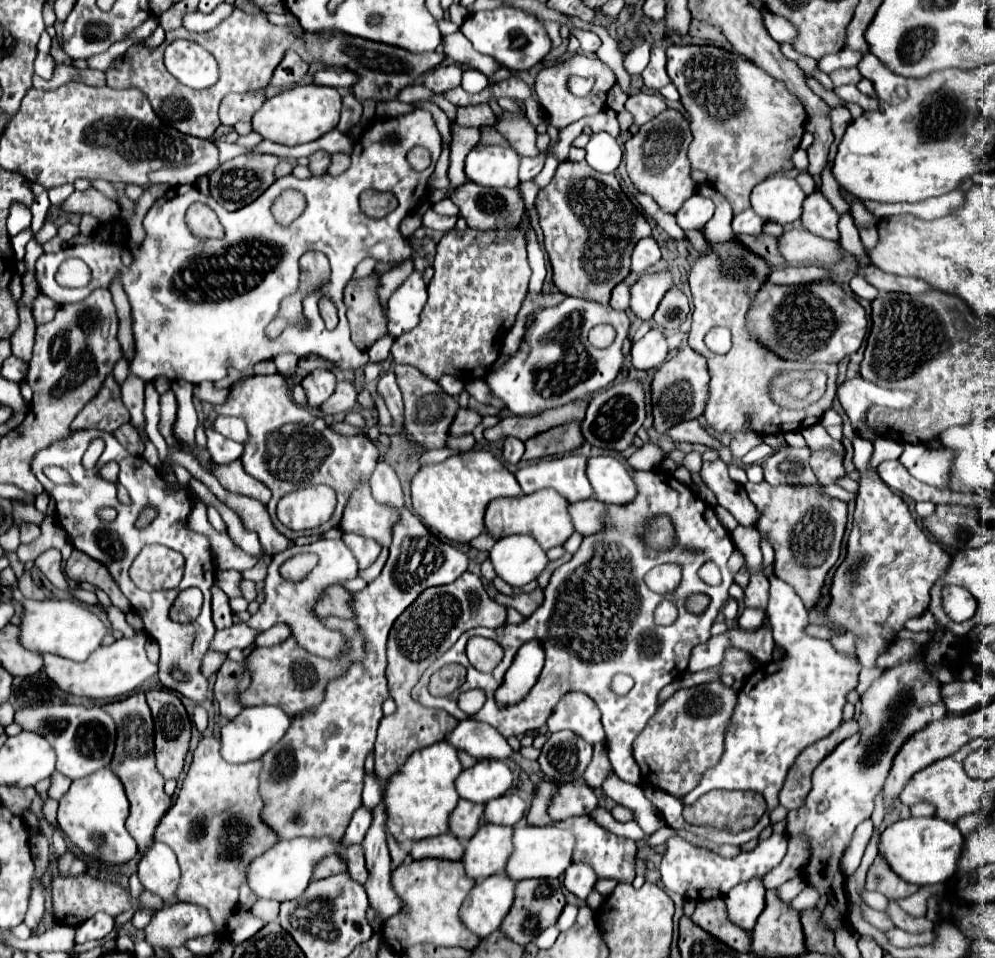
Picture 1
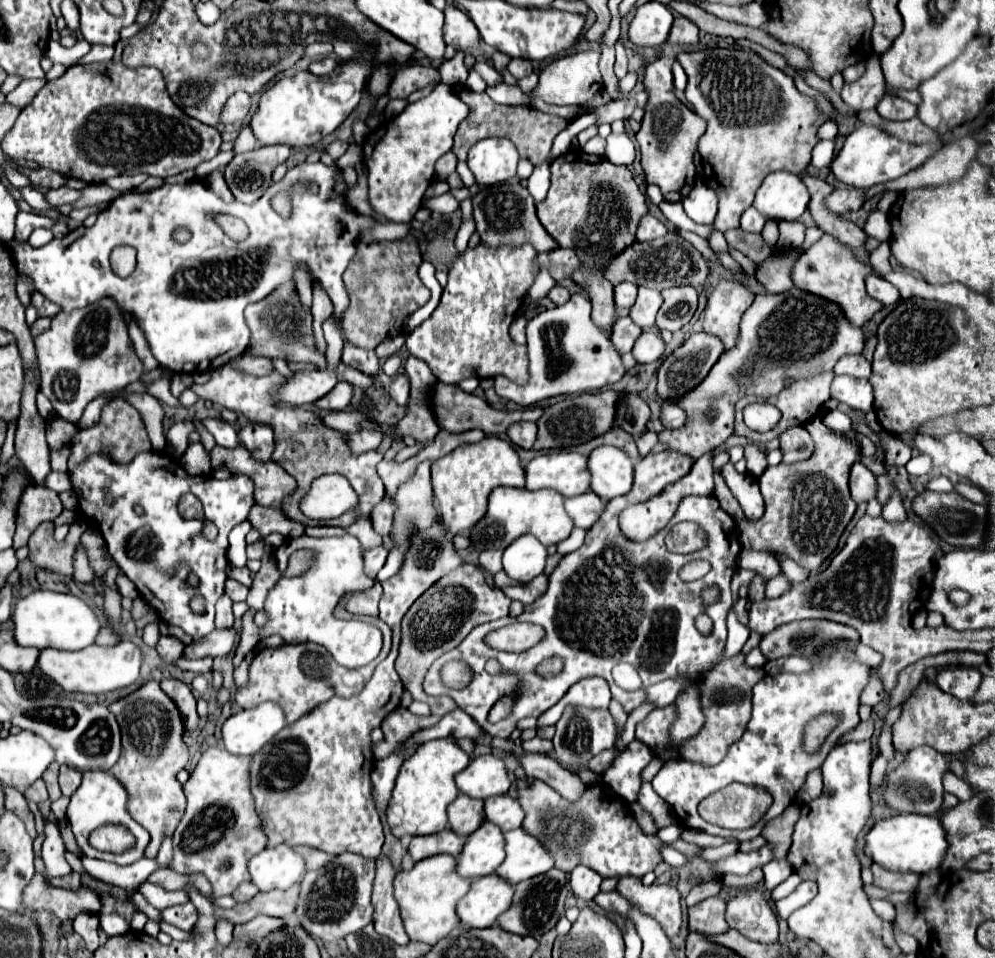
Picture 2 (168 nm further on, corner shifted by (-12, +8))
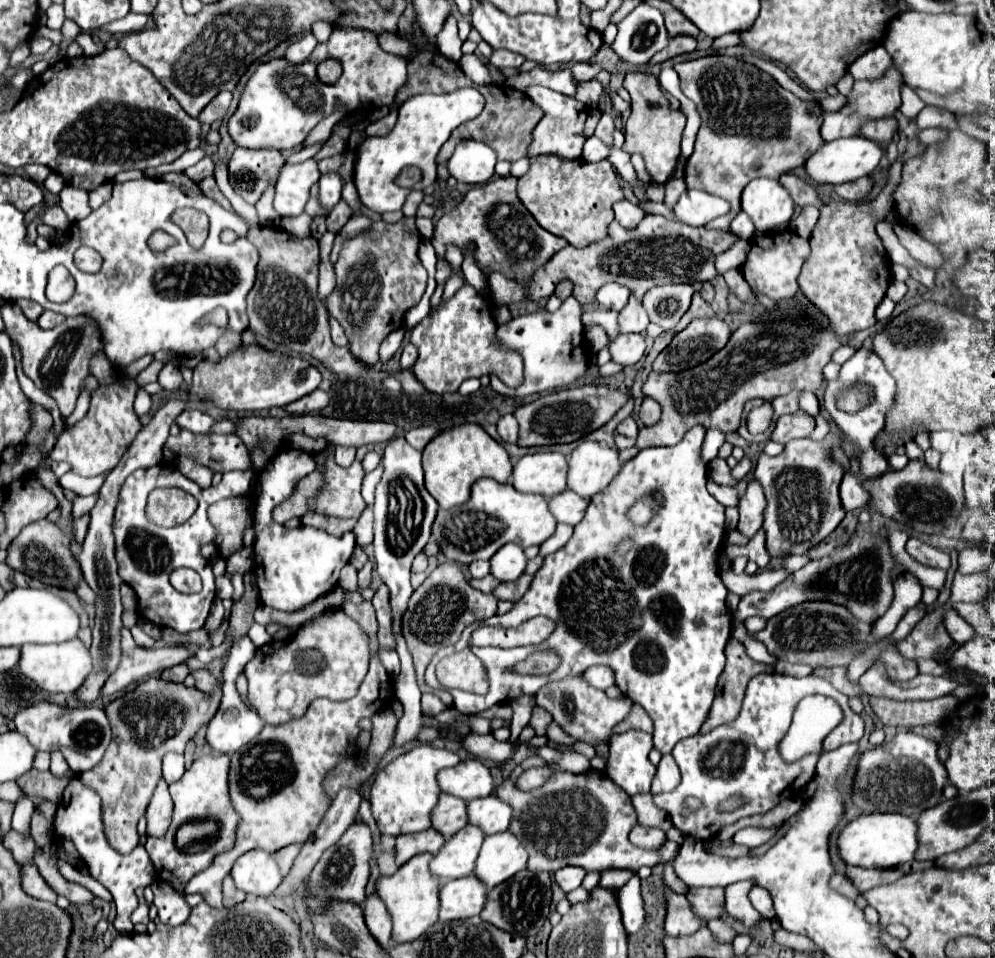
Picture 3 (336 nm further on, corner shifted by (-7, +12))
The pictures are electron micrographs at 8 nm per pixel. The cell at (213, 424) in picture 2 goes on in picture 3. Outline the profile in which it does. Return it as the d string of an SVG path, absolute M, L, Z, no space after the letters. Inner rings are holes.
M186 409L178 415L176 423L180 425L180 429L188 429L192 433L204 433L206 435L210 431L210 427L214 425L214 419L202 411L198 411L198 409Z

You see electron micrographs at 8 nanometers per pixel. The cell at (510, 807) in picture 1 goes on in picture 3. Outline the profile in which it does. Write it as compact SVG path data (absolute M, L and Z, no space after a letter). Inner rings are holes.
M496 795L474 799L468 803L468 821L484 831L484 835L506 831L512 819L512 807Z

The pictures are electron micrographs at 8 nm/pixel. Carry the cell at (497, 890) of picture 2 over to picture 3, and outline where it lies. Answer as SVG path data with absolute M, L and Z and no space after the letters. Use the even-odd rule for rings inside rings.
M474 875L446 881L440 887L440 921L468 919L482 911L486 903L486 887Z

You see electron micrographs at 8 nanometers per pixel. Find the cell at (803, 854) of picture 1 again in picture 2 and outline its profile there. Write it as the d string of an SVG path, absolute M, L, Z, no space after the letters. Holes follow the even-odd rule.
M779 859L763 867L763 873L765 873L765 889L773 891L781 881L785 881L793 873L793 867L787 863L787 859Z

